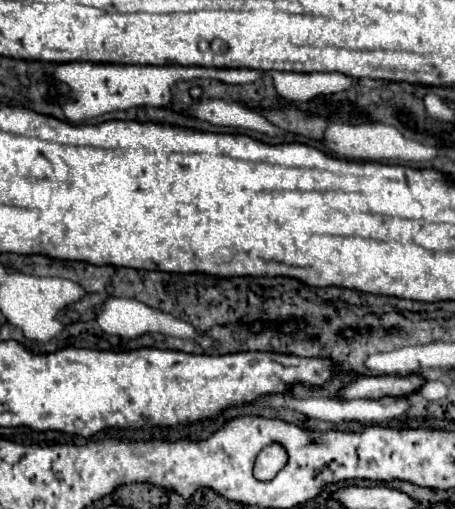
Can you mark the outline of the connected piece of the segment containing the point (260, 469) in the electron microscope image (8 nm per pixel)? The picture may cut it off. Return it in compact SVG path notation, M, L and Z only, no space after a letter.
M272 442L260 450L254 462L254 476L258 480L272 480L288 462L288 452L282 444Z

